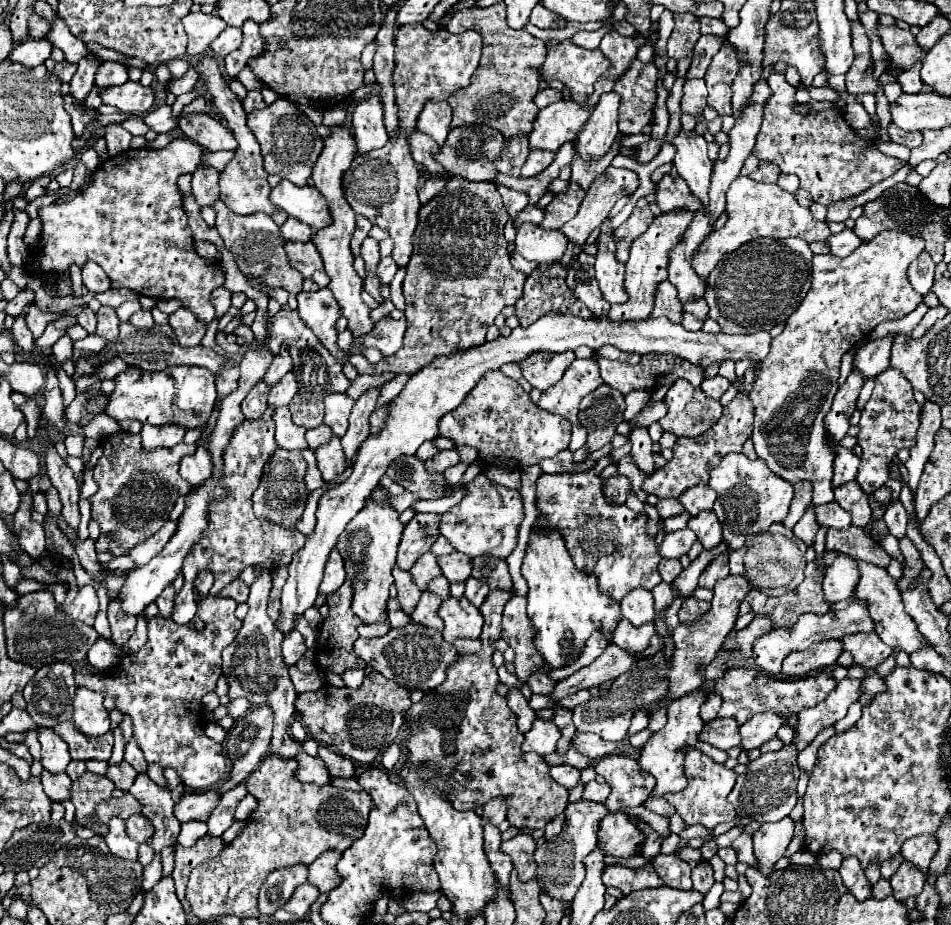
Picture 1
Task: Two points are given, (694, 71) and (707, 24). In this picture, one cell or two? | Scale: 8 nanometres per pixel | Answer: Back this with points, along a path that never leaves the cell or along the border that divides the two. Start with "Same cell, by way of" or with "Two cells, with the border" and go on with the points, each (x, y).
Two cells, with the border (702, 34), (708, 36), (715, 36), (716, 38), (720, 39), (720, 44), (722, 44)

